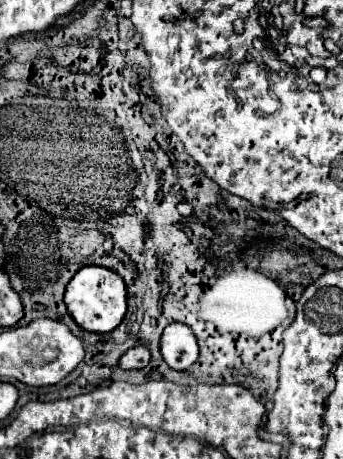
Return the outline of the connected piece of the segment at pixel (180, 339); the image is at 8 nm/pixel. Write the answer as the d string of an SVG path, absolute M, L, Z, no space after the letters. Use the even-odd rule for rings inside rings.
M184 323L166 325L160 337L160 353L172 369L188 369L198 359L198 343L192 329Z

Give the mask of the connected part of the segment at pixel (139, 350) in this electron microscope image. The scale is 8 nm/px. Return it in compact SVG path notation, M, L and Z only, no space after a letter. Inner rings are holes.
M136 345L120 357L118 365L122 369L142 369L148 365L148 361L150 361L150 351L144 345Z

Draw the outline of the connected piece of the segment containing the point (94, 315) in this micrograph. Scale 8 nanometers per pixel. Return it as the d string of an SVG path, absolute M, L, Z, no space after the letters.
M92 265L82 267L68 283L64 303L68 307L68 313L82 329L94 333L110 333L120 325L126 313L126 287L122 277L110 269L92 267Z

